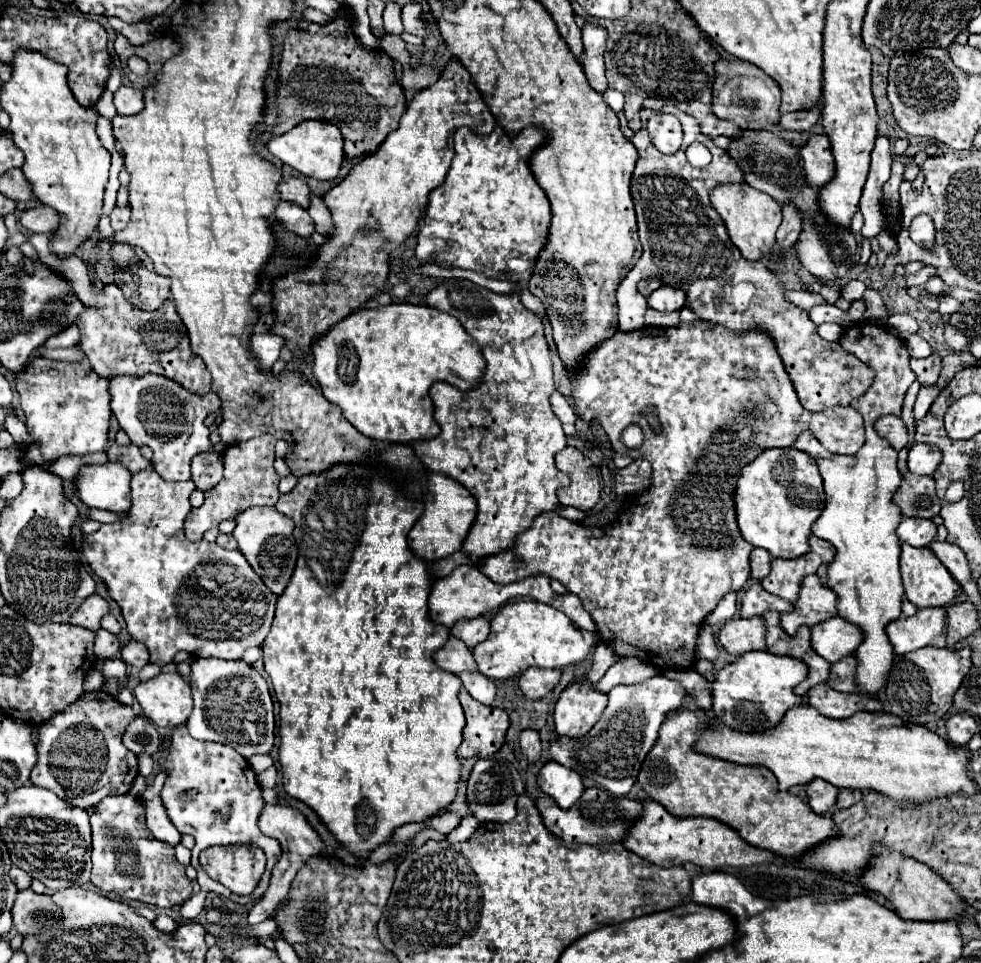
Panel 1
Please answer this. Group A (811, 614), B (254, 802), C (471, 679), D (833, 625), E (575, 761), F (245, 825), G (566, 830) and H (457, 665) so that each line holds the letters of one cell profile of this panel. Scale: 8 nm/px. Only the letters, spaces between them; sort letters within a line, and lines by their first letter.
A
B F
C
D
E
G
H

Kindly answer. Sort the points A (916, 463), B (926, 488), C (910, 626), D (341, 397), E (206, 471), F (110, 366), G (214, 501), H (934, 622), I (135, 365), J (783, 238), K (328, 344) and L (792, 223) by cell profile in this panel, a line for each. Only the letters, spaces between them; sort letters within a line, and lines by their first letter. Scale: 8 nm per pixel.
A
B
C H
D K
E
F I
G
J L

